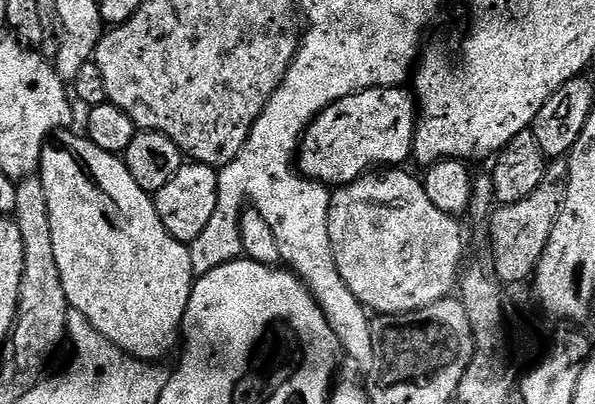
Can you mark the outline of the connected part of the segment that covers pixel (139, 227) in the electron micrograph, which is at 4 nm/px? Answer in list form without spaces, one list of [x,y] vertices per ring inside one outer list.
[[[61,129],[55,130],[44,143],[44,147],[41,150],[40,166],[38,170],[38,178],[42,181],[42,189],[46,189],[46,205],[50,205],[50,234],[54,236],[54,261],[58,261],[58,273],[62,277],[62,289],[66,289],[66,297],[68,298],[68,306],[71,310],[82,313],[82,317],[86,317],[86,321],[90,321],[90,325],[97,333],[104,339],[109,339],[115,347],[120,347],[127,355],[133,355],[136,359],[146,359],[149,361],[163,360],[163,355],[171,349],[172,346],[177,346],[178,336],[181,334],[184,326],[184,314],[186,313],[186,305],[190,301],[192,296],[192,284],[194,282],[194,276],[192,273],[192,252],[189,244],[183,243],[175,239],[173,235],[166,229],[166,225],[162,225],[162,217],[158,217],[158,209],[156,208],[156,200],[149,192],[144,191],[138,185],[138,181],[134,181],[134,177],[130,177],[130,169],[126,169],[123,158],[119,155],[111,155],[106,153],[106,149],[98,149],[98,145],[94,145],[83,134],[75,135],[75,130]]]

